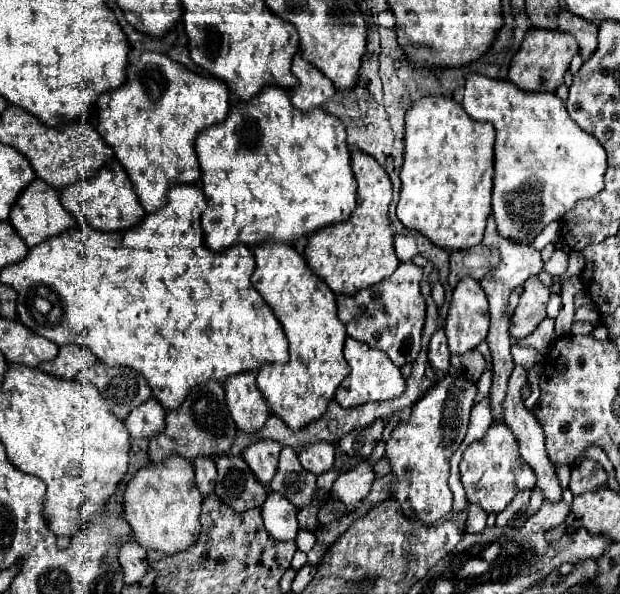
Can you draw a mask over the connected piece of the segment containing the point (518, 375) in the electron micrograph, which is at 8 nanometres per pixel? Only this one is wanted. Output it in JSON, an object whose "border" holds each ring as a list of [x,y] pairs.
{"border":[[[515,366],[511,378],[509,378],[509,390],[507,390],[507,402],[503,402],[503,418],[505,418],[505,424],[511,428],[513,436],[517,438],[517,444],[519,444],[519,452],[521,452],[521,458],[533,468],[535,476],[537,476],[537,488],[543,492],[543,498],[549,500],[549,502],[559,502],[561,500],[561,486],[559,486],[559,480],[557,480],[557,474],[555,474],[555,464],[549,460],[549,454],[547,454],[547,448],[545,448],[545,434],[543,434],[543,428],[539,426],[539,422],[533,418],[533,414],[523,406],[523,400],[521,400],[521,386],[527,382],[527,370],[523,370],[521,366]]]}

